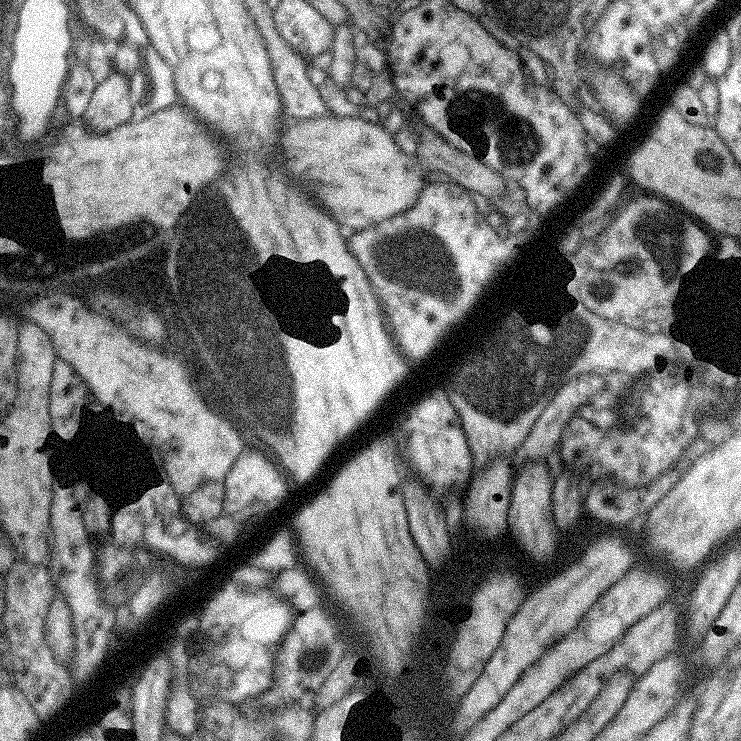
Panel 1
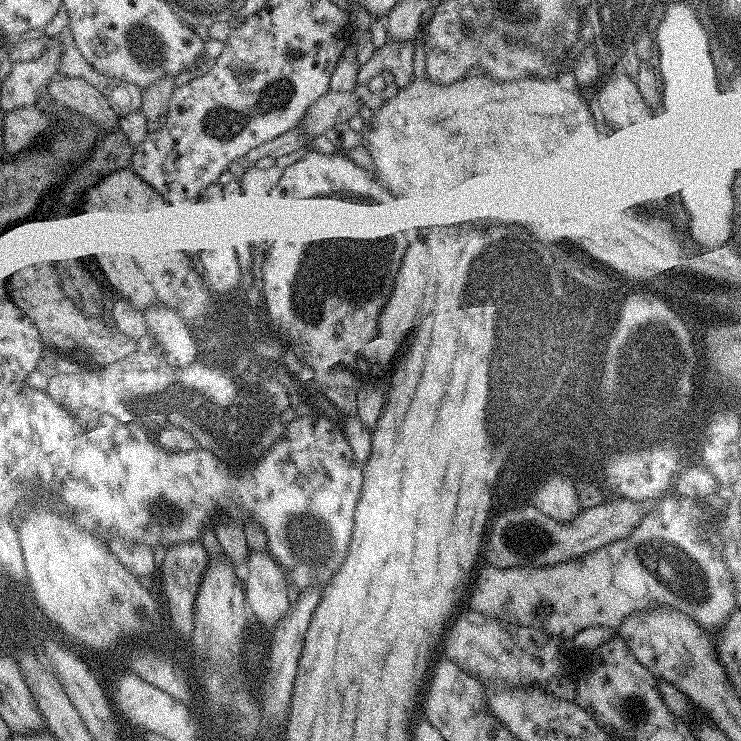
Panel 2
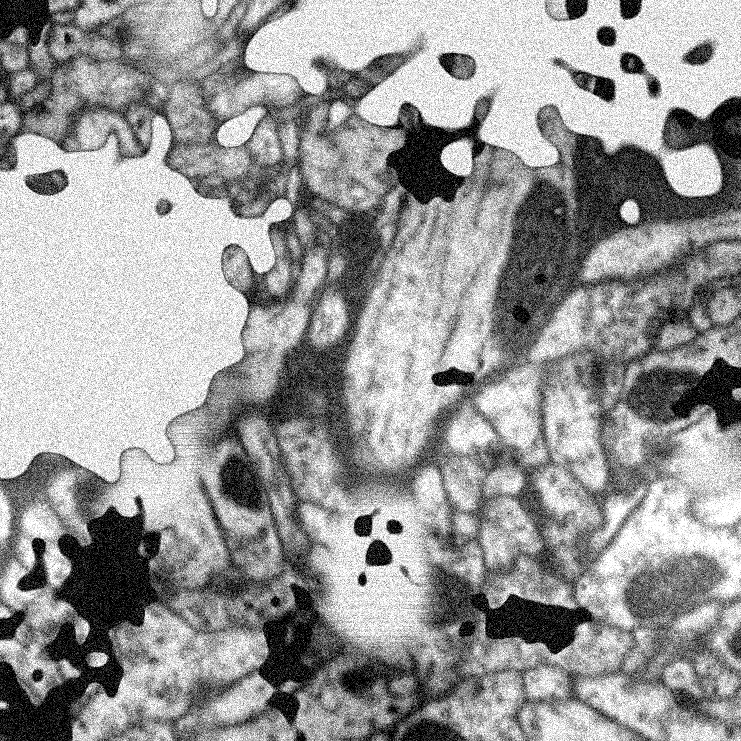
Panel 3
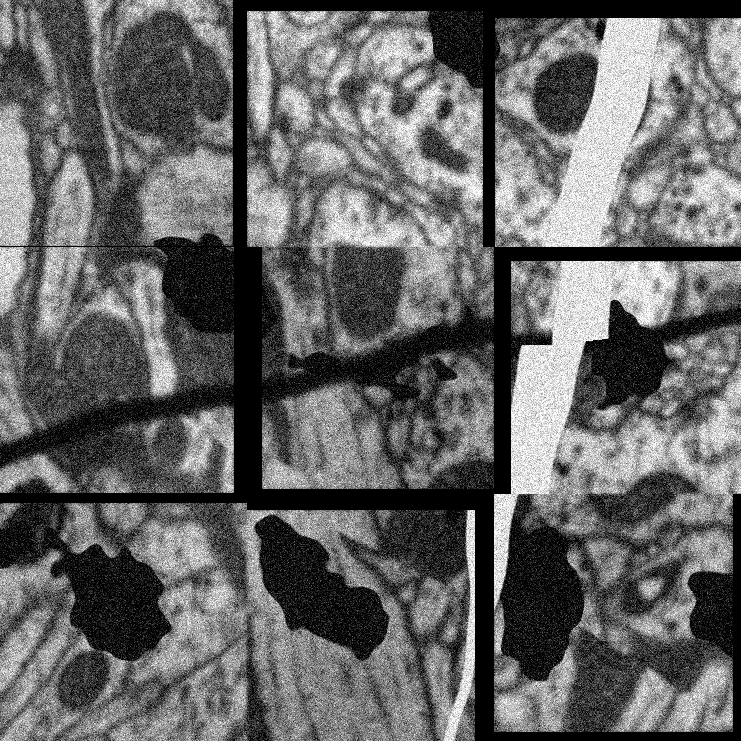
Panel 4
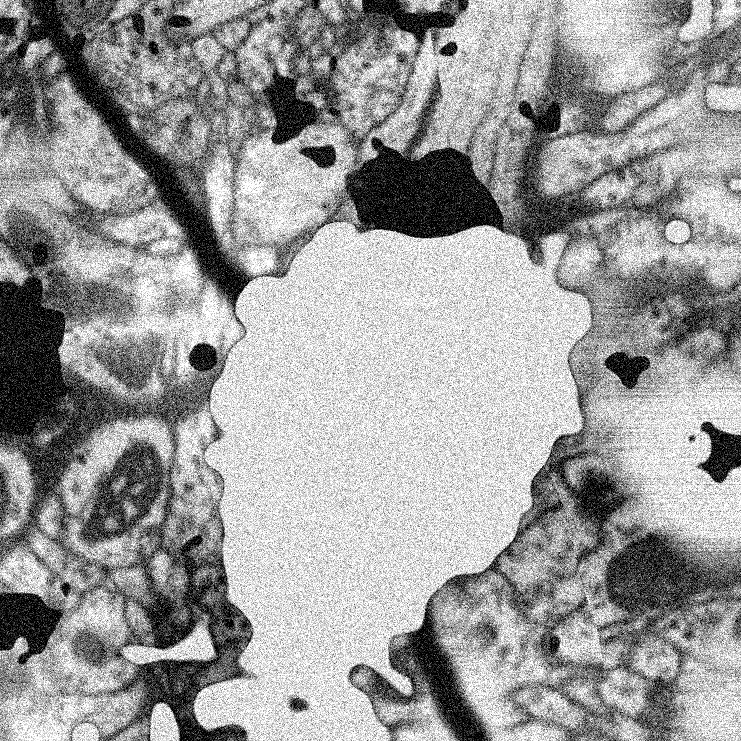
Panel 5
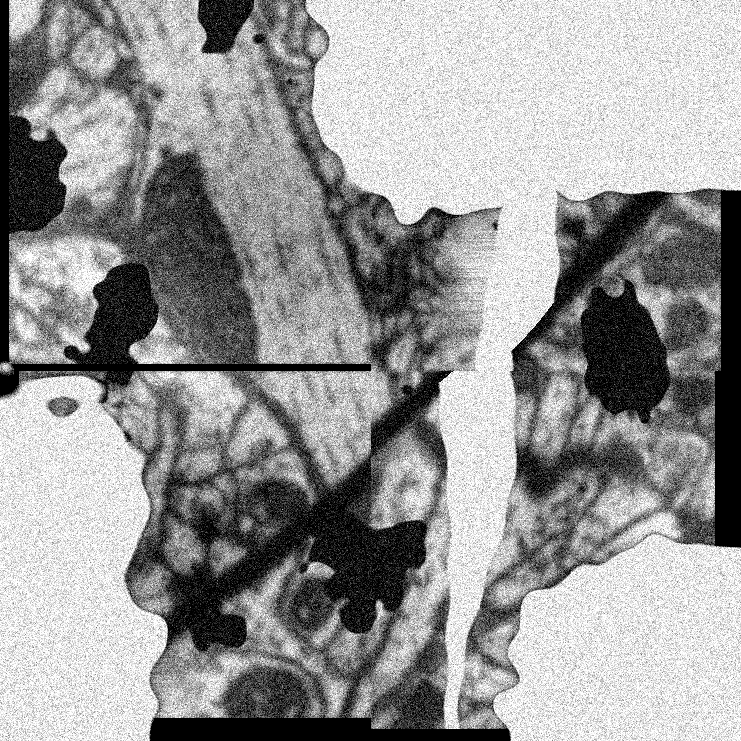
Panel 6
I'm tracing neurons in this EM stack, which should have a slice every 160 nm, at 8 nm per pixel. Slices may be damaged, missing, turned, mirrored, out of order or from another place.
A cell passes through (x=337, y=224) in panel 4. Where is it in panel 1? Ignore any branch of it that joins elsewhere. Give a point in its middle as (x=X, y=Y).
(x=436, y=269)

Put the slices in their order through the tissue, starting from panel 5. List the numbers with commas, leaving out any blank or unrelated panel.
5, 3, 6, 1, 2, 4

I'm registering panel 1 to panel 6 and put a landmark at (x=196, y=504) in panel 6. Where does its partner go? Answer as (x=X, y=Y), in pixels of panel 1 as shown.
(x=210, y=544)

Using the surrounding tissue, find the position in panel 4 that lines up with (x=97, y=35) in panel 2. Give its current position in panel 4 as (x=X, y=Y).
(x=668, y=93)

